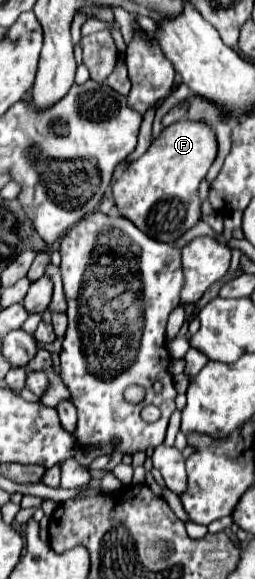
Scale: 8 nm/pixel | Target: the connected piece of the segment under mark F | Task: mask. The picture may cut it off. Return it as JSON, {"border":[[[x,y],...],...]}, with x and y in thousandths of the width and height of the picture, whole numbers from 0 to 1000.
{"border":[[[698,207],[643,221],[580,263],[525,276],[447,314],[447,349],[478,373],[620,418],[675,421],[792,380],[776,321],[855,263],[847,228],[816,211]]]}

